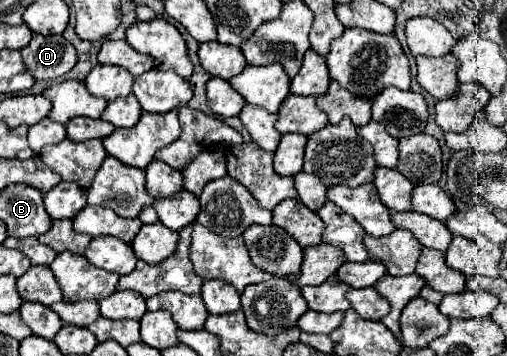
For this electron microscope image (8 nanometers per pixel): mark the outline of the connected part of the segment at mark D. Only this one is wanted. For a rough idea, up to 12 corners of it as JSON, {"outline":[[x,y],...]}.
{"outline":[[32,34],[22,60],[36,80],[72,70],[78,56],[62,34]]}

